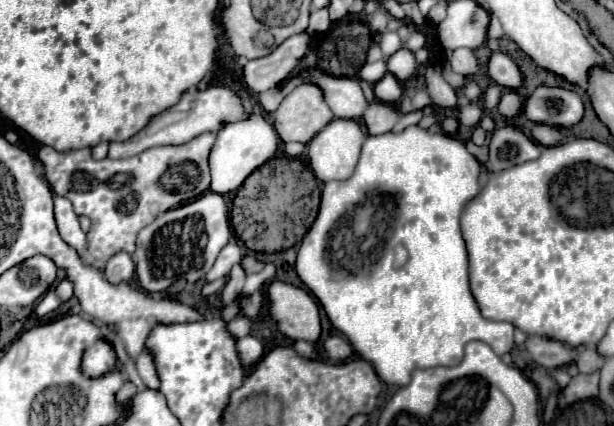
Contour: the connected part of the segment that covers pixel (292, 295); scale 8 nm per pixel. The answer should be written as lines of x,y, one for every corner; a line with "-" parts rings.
271,281
265,285
267,315
275,321
277,329
289,339
305,339
315,343
321,333
319,309
315,299
293,285

